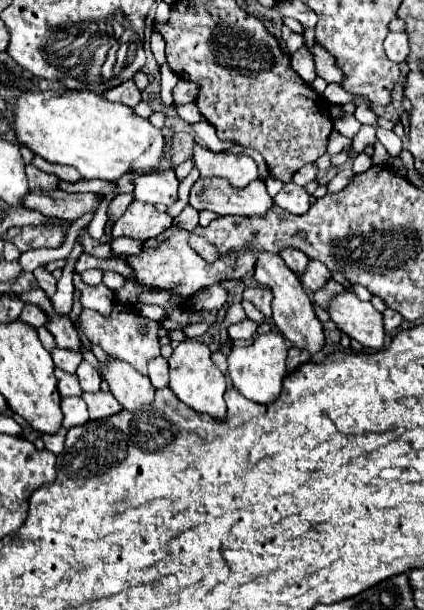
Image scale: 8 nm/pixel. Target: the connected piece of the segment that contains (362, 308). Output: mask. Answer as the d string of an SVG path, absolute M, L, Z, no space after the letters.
M343 290L331 298L327 312L341 332L349 334L365 348L379 350L383 346L383 314L377 312L371 302L363 302L353 292Z

